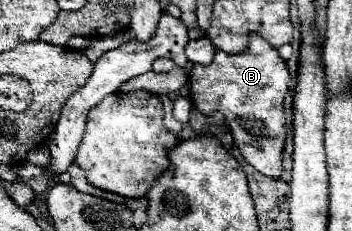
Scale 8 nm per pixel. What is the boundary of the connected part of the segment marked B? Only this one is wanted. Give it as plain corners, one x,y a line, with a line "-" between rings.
250,34
248,38
248,48
242,54
226,54
216,50
212,64
202,66
202,64
194,64
192,72
190,72
190,88
188,88
188,96
192,100
192,104
206,116
214,114
214,112
222,112
228,118
234,142
238,146
238,150
242,152
244,160
254,166
258,172
278,178
282,174
282,152
284,152
284,140
286,140
286,118
284,118
284,96
288,92
290,86
290,72
286,66
286,60
280,58
278,50
272,48
270,44
266,44
266,40
262,40
258,34

